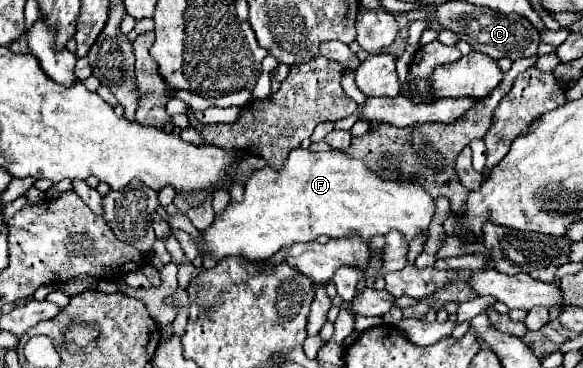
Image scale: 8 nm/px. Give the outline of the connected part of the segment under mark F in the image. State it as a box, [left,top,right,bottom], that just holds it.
[202,148,434,260]

